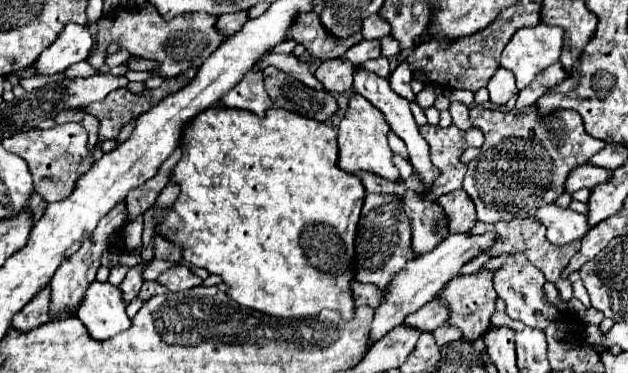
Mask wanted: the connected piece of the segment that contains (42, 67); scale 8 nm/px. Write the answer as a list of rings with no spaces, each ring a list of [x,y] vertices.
[[[71,22],[69,26],[65,26],[65,30],[61,30],[57,42],[53,42],[53,46],[43,50],[35,66],[39,74],[65,72],[71,64],[85,60],[89,56],[91,46],[93,46],[93,38],[89,34],[89,28]]]

